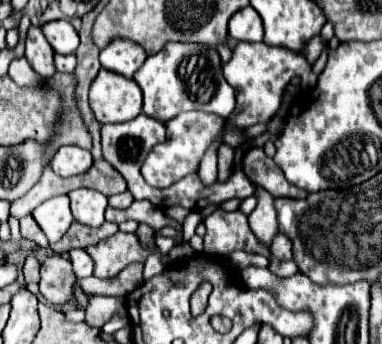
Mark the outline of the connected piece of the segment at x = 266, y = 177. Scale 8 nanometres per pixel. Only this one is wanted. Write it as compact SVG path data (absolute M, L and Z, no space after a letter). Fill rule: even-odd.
M251 149L243 159L243 171L251 181L255 181L259 187L267 189L273 197L307 197L307 191L291 185L283 171L277 167L271 157L265 155L263 149Z

